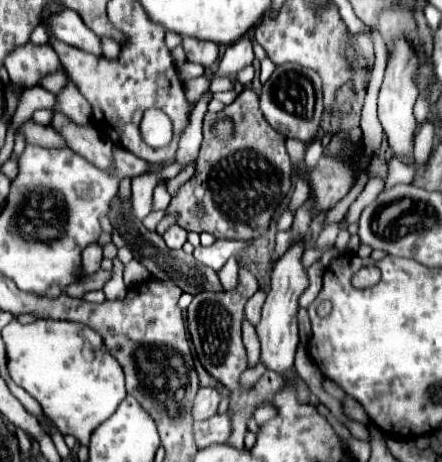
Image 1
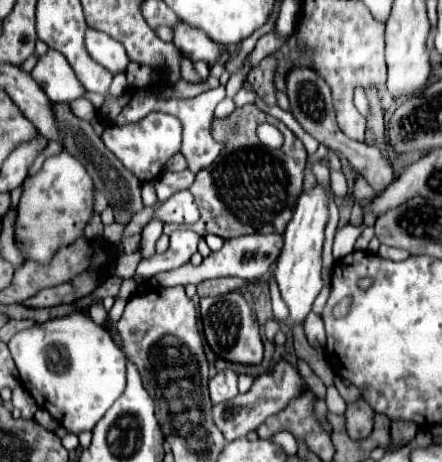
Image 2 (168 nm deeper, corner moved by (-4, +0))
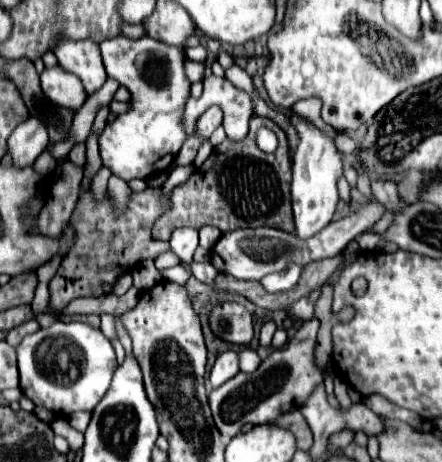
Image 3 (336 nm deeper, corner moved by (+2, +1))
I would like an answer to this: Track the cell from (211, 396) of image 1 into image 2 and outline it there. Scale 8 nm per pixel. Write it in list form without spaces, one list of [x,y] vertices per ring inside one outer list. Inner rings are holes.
[[[232,369],[220,371],[210,379],[212,403],[222,403],[236,395],[238,395],[238,375]]]

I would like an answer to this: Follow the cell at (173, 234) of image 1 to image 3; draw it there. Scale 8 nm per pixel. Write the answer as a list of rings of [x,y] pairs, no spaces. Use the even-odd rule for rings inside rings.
[[[192,228],[174,230],[168,244],[170,244],[170,250],[176,252],[180,262],[188,264],[192,262],[192,254],[198,248],[198,230],[192,230]]]

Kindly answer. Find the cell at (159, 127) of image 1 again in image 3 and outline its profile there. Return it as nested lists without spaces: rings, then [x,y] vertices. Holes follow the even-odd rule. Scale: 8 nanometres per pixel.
[[[126,36],[110,38],[100,42],[100,54],[104,60],[106,74],[126,86],[132,94],[130,110],[116,116],[114,122],[106,124],[100,136],[100,158],[114,176],[130,182],[134,178],[148,180],[162,174],[176,158],[186,134],[180,124],[180,114],[186,100],[190,98],[190,80],[184,74],[184,52],[160,44],[150,36],[132,40]],[[138,56],[138,68],[136,68]]]

